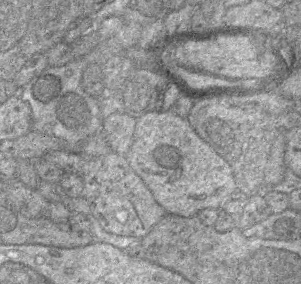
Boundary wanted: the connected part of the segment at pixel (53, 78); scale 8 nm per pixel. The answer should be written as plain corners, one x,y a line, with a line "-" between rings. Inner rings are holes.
87,53
85,56
79,57
79,58
74,58
73,60
67,62
66,64
62,66
57,66
57,67
51,67
48,66
45,69
43,69
41,72
39,72
37,75
35,75
31,80
29,80
25,85
22,87
18,87
18,95
20,99
25,102
31,112
31,129
36,130
38,132
54,136
58,139
61,139
64,142
68,143
78,143
80,139
83,139
85,136
89,135
92,136
98,132
101,132
102,129
102,116
100,113
99,105
98,105
98,99
93,98
86,94
81,86
81,78
82,78
82,73
85,69
85,67
88,65
86,57
89,55

